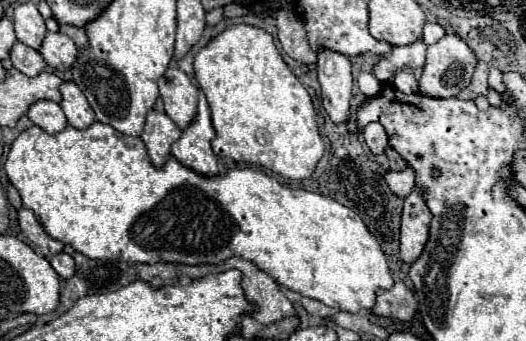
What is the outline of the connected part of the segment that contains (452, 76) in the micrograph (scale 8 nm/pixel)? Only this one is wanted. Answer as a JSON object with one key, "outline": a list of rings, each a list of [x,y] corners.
{"outline":[[[444,35],[438,43],[428,47],[424,73],[420,77],[420,93],[428,97],[454,97],[470,83],[474,67],[476,67],[474,51],[458,35]]]}

